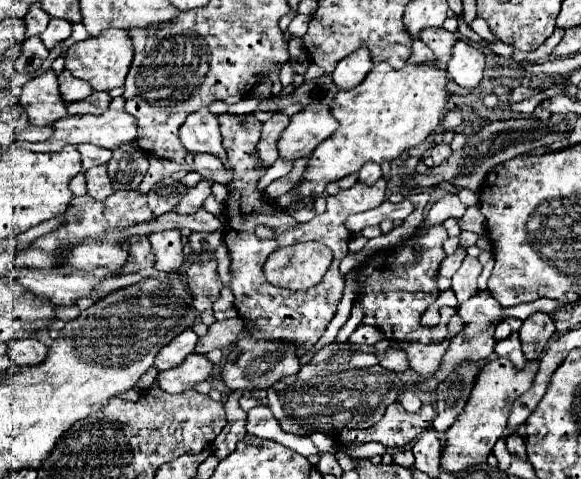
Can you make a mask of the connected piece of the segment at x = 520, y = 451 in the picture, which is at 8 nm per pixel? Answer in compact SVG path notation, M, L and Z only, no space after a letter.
M510 433L506 437L506 445L508 445L508 451L510 453L514 453L516 457L526 459L526 445L524 445L524 439L518 433Z

